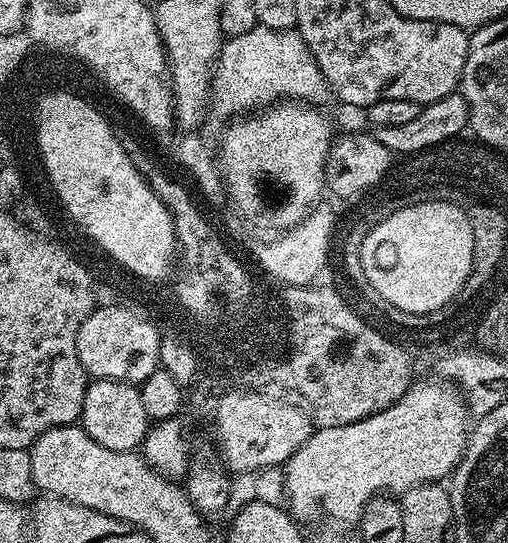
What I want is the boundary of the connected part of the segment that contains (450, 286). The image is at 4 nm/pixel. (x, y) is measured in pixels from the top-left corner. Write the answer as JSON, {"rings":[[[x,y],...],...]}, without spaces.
{"rings":[[[426,201],[425,203],[417,203],[409,207],[401,207],[399,211],[394,211],[393,215],[389,215],[387,219],[381,219],[380,222],[375,223],[375,226],[365,235],[364,242],[361,243],[360,247],[360,265],[365,271],[366,278],[369,279],[369,283],[373,285],[374,290],[383,299],[387,299],[393,307],[400,308],[404,315],[431,313],[446,307],[447,304],[454,302],[463,285],[467,283],[473,267],[473,231],[469,227],[467,209],[453,201]]]}

